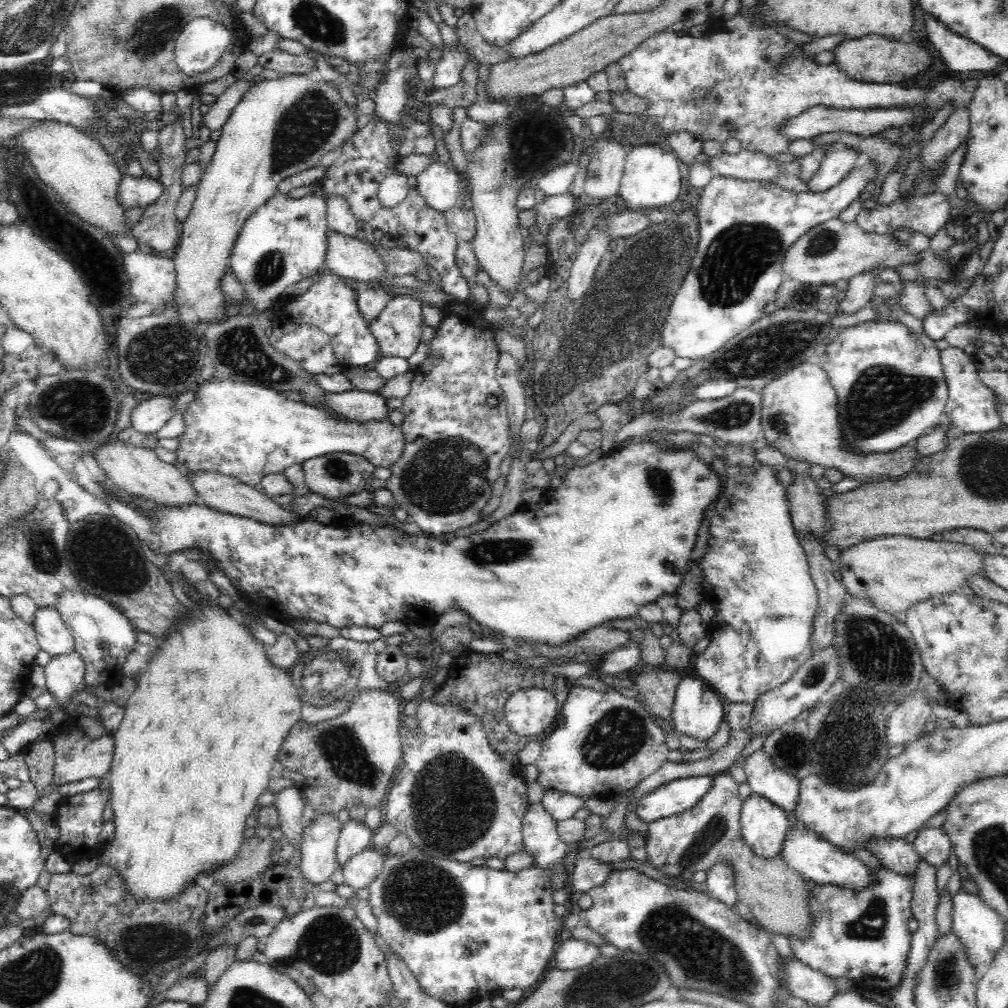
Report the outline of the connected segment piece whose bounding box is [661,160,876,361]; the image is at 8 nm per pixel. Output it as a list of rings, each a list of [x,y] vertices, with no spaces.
[[[867,160],[852,169],[837,186],[822,194],[813,194],[804,189],[781,190],[764,181],[720,178],[714,174],[696,204],[699,242],[690,270],[674,295],[662,330],[661,344],[672,348],[680,358],[690,358],[692,361],[706,358],[760,320],[765,315],[765,306],[775,298],[783,281],[783,260],[793,242],[812,227],[838,217],[840,212],[859,198],[861,191],[875,177],[876,165],[874,161]]]

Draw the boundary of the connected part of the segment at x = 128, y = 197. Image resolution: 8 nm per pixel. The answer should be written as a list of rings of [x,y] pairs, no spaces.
[[[145,173],[138,177],[124,175],[120,188],[118,188],[118,201],[126,210],[132,206],[145,209],[147,206],[156,203],[158,198],[164,194],[164,186],[160,180]]]

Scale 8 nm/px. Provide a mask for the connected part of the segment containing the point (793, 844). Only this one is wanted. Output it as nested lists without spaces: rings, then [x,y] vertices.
[[[798,820],[785,834],[780,857],[786,860],[789,868],[794,869],[806,880],[814,880],[814,882],[820,885],[830,883],[832,885],[844,886],[846,889],[860,893],[860,890],[866,890],[875,879],[873,878],[873,870],[865,866],[854,854],[842,853],[831,842],[826,841],[824,838],[816,837],[816,833],[806,829],[804,823]]]

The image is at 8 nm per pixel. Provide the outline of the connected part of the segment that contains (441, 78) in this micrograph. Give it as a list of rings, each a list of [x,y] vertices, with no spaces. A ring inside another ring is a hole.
[[[458,46],[444,47],[440,50],[440,58],[436,63],[436,73],[432,80],[436,89],[444,89],[455,86],[460,81],[461,73],[467,58],[463,56]]]

